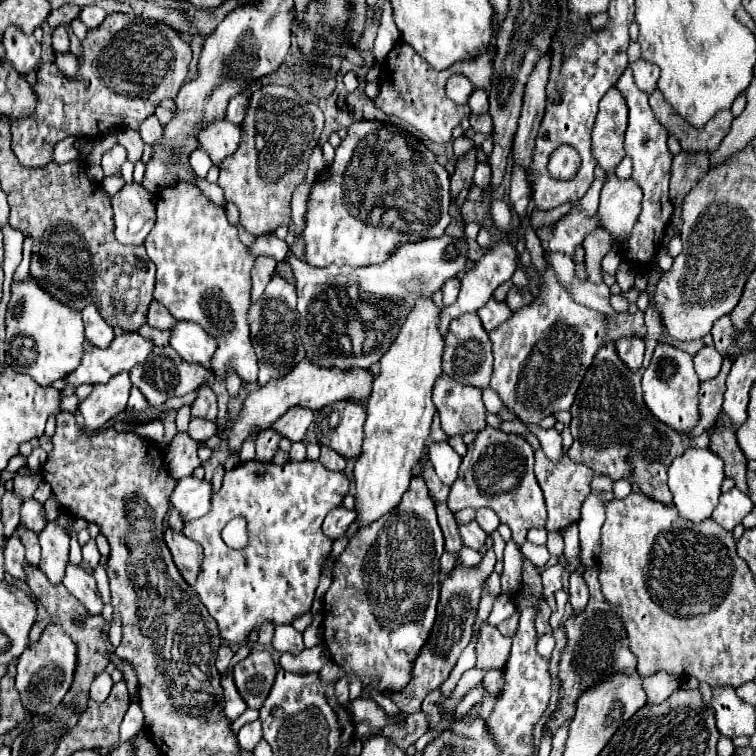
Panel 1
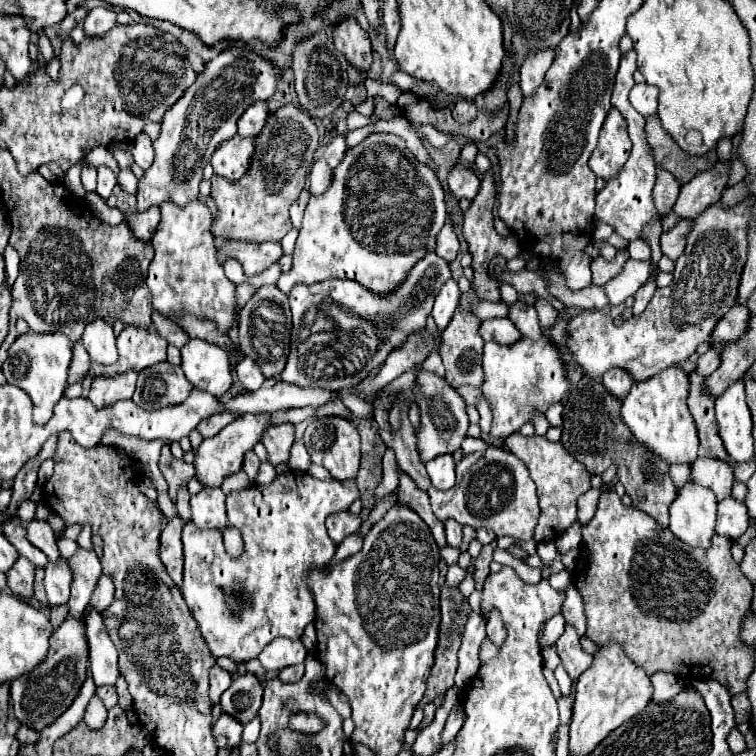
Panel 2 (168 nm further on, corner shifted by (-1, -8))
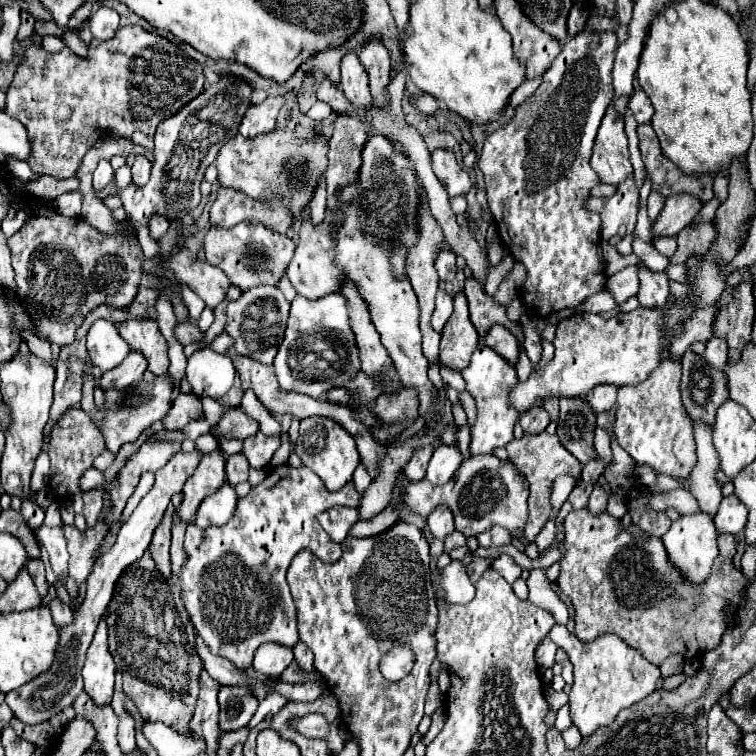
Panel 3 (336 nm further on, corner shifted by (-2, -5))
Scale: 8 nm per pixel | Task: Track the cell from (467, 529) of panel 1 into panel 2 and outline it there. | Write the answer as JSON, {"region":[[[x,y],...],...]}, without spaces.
{"region":[[[453,518],[445,520],[443,524],[445,524],[445,538],[447,538],[447,544],[459,548],[459,544],[461,544],[461,540],[463,540],[463,534],[461,534],[461,528],[463,528],[463,526],[461,526],[459,522],[455,522]]]}

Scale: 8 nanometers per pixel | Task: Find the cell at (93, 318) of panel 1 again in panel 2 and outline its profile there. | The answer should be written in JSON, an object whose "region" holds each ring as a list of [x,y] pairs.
{"region":[[[95,320],[91,322],[83,332],[83,346],[93,362],[101,366],[109,366],[117,362],[117,346],[115,346],[115,334],[109,322]]]}

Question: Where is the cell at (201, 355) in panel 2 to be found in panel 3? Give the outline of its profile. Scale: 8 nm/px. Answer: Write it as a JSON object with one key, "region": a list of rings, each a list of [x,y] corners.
{"region":[[[210,347],[198,349],[188,357],[186,377],[192,385],[192,391],[202,397],[222,399],[232,383],[234,383],[236,369],[228,355],[216,353]]]}

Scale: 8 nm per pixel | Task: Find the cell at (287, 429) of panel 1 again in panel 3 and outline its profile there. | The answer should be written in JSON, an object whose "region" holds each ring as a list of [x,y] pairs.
{"region":[[[258,431],[256,435],[248,437],[244,441],[244,449],[242,453],[246,455],[250,467],[256,467],[256,469],[264,469],[268,467],[272,455],[276,453],[276,449],[280,447],[280,437],[278,435],[264,435],[262,431]]]}

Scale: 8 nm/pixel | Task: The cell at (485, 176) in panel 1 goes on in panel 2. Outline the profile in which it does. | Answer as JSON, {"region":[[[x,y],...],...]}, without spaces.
{"region":[[[455,164],[447,176],[447,184],[449,184],[449,190],[453,192],[455,198],[473,200],[479,192],[481,182],[471,168],[461,168],[461,164]]]}

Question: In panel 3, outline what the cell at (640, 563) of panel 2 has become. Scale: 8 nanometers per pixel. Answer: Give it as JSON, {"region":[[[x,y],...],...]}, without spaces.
{"region":[[[572,509],[564,521],[564,529],[568,553],[566,559],[562,559],[562,571],[556,583],[562,589],[562,593],[566,593],[574,603],[576,609],[574,633],[582,641],[594,641],[600,635],[614,633],[622,637],[630,647],[642,651],[642,655],[654,665],[662,665],[664,659],[670,655],[686,657],[690,653],[692,659],[698,659],[704,653],[718,647],[728,627],[728,617],[732,611],[738,609],[746,585],[744,573],[736,569],[732,563],[732,557],[736,553],[734,535],[718,535],[718,557],[714,559],[712,573],[702,585],[694,585],[688,583],[684,575],[678,571],[678,567],[670,561],[660,537],[646,535],[636,525],[630,525],[626,529],[622,525],[622,519],[612,517],[608,511],[594,515],[588,509],[582,511]]]}

